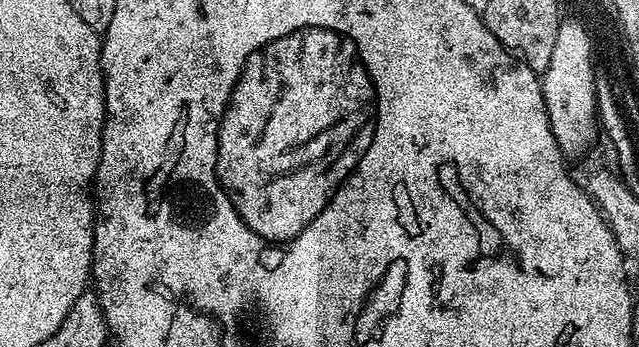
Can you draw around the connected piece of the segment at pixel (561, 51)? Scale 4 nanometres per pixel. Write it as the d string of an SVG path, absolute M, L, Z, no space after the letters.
M579 19L567 21L560 20L557 27L557 40L553 46L553 55L549 59L549 67L543 74L541 80L543 83L543 98L545 99L545 107L549 115L549 123L553 135L559 144L559 150L563 152L564 158L579 157L582 153L587 153L591 149L591 144L601 137L600 123L597 120L599 116L599 103L597 101L597 91L595 90L595 71L596 62L591 62L593 50L587 46L587 37L584 34L587 26Z

